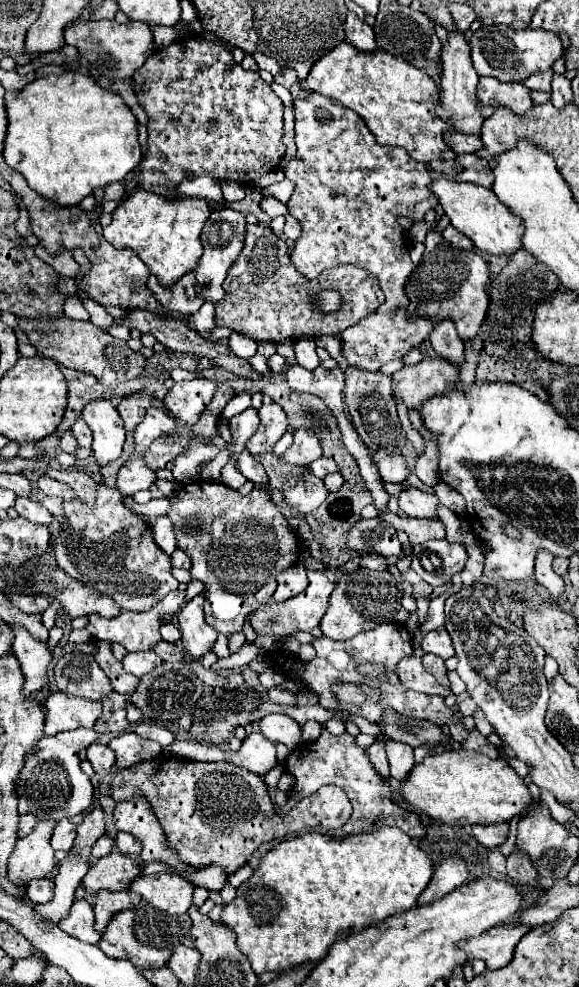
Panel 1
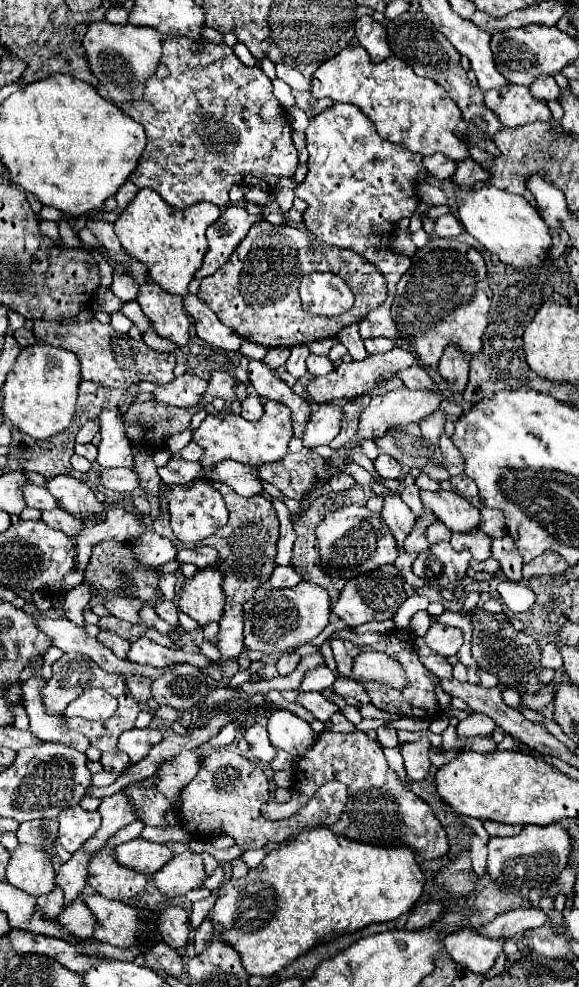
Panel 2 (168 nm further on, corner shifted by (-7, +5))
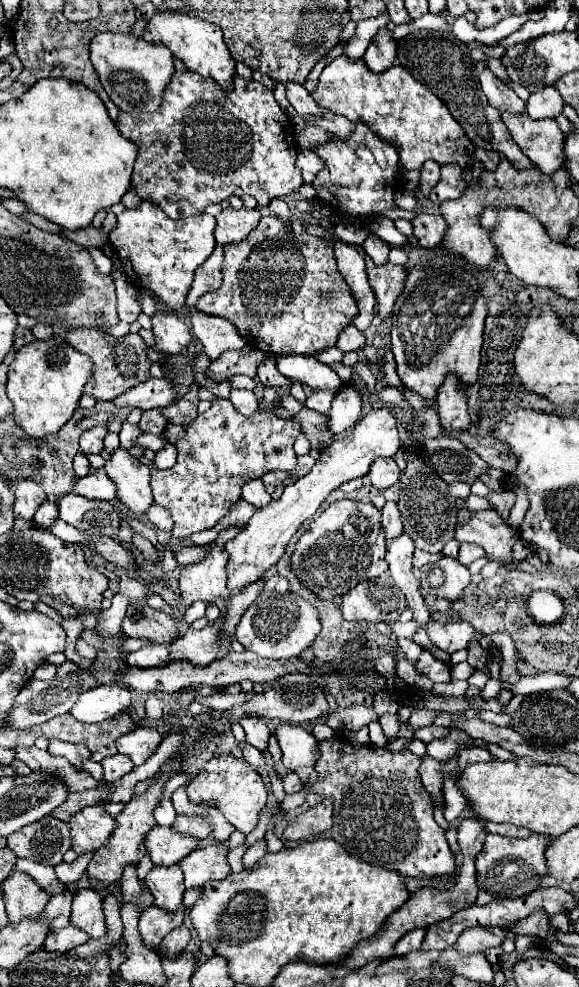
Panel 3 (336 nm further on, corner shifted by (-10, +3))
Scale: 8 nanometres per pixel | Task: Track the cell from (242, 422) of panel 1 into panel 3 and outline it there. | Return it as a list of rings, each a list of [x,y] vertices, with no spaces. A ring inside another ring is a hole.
[[[232,390],[230,392],[230,402],[244,416],[254,414],[258,410],[258,400],[256,400],[254,392],[248,392],[248,390]]]

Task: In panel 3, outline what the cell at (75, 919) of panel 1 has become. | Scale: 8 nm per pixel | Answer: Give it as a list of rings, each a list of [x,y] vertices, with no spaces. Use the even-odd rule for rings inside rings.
[[[68,924],[66,928],[48,934],[48,938],[44,940],[42,950],[48,950],[48,952],[68,952],[68,950],[72,950],[72,948],[76,948],[76,946],[88,942],[88,940],[90,940],[90,936],[84,930],[80,930],[78,926]]]

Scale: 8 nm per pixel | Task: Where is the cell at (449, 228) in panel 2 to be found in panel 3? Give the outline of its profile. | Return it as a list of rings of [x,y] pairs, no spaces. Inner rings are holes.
[[[420,212],[414,220],[414,236],[420,240],[420,246],[424,248],[436,248],[440,246],[444,234],[446,234],[446,222],[442,214],[428,214]]]

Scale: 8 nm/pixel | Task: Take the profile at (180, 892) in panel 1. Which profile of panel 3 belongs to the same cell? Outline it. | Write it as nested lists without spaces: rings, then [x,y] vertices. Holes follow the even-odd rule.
[[[218,842],[190,852],[180,862],[186,888],[202,888],[204,882],[208,880],[224,880],[230,874],[226,854],[228,854],[228,848]]]

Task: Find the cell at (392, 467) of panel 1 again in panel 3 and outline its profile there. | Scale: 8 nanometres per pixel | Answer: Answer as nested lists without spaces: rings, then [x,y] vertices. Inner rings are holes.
[[[380,458],[380,460],[374,460],[368,476],[374,488],[386,490],[400,478],[400,470],[392,458]]]

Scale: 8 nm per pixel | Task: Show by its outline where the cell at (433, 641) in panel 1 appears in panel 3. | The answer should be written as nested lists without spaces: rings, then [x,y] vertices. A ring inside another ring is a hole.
[[[432,622],[428,626],[428,636],[430,636],[432,644],[446,654],[464,650],[468,646],[472,634],[474,634],[474,628],[468,622],[458,622],[458,624]]]

